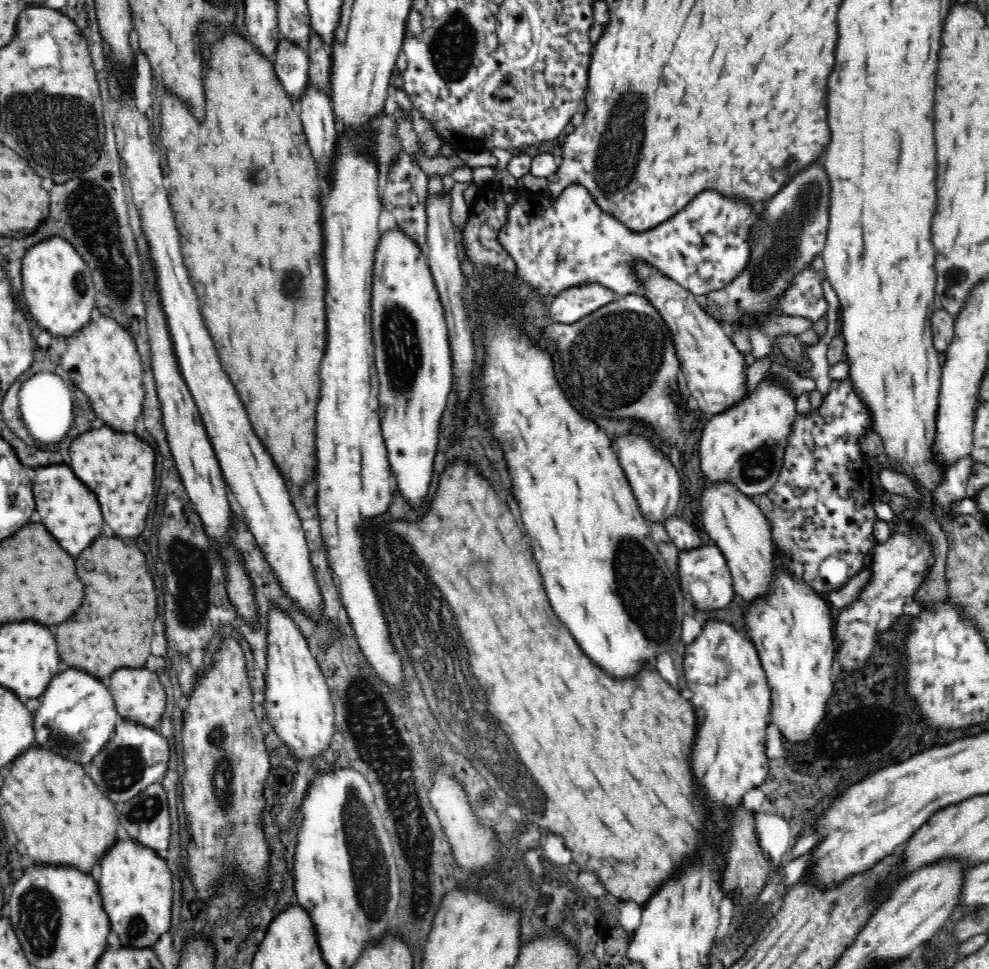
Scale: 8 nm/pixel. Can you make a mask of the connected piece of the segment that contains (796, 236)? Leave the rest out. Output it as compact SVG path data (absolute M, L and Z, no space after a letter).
M819 161L812 162L808 168L800 170L788 184L784 185L774 196L761 204L758 212L760 226L750 236L750 260L744 270L730 284L720 290L708 292L698 297L705 312L719 324L729 323L734 331L746 329L746 326L760 329L760 318L764 314L782 316L776 309L776 300L783 295L784 289L790 286L792 278L811 266L812 258L822 255L829 225L830 183L825 167Z

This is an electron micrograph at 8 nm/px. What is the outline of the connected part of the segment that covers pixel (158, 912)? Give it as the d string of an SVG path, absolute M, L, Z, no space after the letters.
M132 837L128 840L116 840L116 844L108 849L102 862L100 862L101 876L97 882L99 894L104 911L112 922L112 930L120 936L122 946L134 946L144 948L152 946L164 932L170 928L170 916L172 916L172 876L162 857L142 844L134 841Z

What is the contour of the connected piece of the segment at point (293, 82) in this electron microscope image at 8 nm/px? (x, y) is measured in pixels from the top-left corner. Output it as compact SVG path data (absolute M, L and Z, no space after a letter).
M281 37L272 56L276 76L287 94L293 99L302 98L309 82L307 49Z

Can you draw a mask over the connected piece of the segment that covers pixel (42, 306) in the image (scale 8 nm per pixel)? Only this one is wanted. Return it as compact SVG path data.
M52 236L42 240L42 244L32 246L22 258L21 270L26 306L40 326L67 339L90 322L94 308L92 274L80 254L64 238Z

